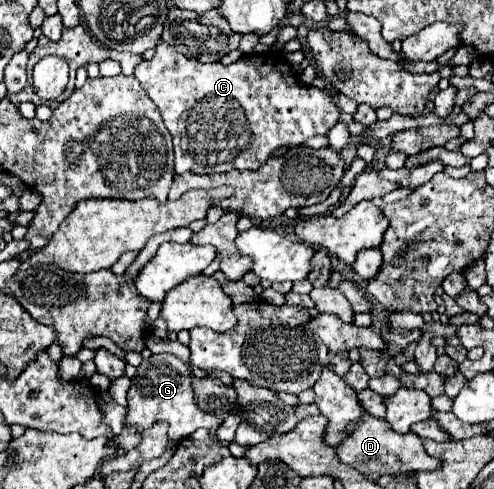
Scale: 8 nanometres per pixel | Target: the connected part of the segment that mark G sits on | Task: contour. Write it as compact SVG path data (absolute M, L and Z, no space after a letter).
M161 353L161 355L151 355L149 359L145 359L139 367L137 373L131 379L131 389L127 393L127 417L125 417L125 425L135 425L135 429L141 433L147 427L151 427L157 421L167 421L169 423L169 439L177 441L177 439L185 439L189 437L193 431L197 431L199 427L211 429L211 427L219 427L221 419L205 413L197 401L195 401L195 391L191 387L191 369L177 359L171 353Z

